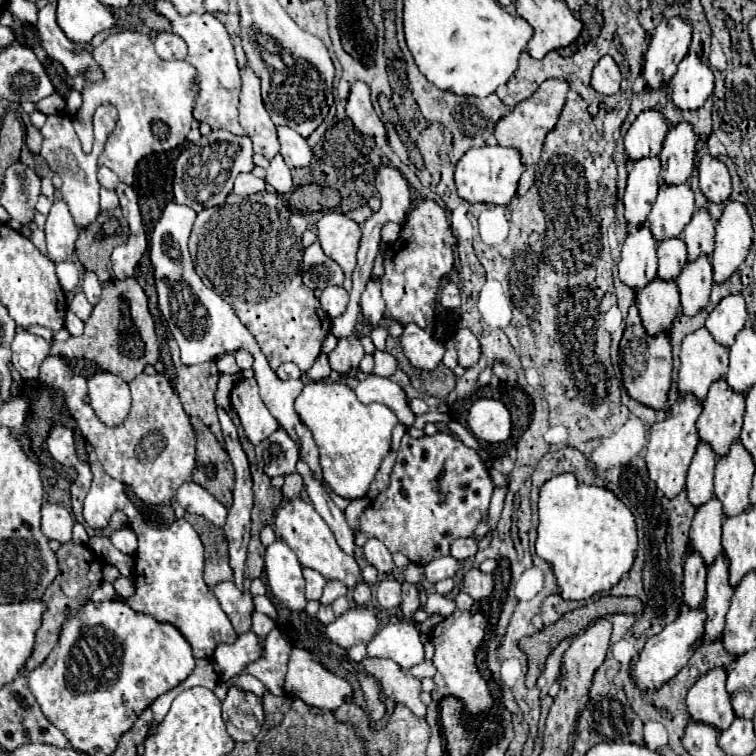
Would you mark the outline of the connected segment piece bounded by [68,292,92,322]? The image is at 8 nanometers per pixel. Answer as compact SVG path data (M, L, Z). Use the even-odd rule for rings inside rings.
M78 292L76 296L74 296L74 300L70 302L70 306L68 306L68 310L72 310L80 320L88 320L88 316L90 316L90 312L92 312L92 304L86 300L86 296L84 296L84 292Z

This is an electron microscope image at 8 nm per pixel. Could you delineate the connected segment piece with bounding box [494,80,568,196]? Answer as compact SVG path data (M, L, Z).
M546 80L540 84L540 88L524 102L516 104L516 108L512 112L508 112L508 116L500 118L496 128L494 128L494 136L498 140L500 146L512 146L522 154L522 164L526 166L526 172L520 178L518 184L518 194L522 196L532 184L534 184L534 166L540 160L540 152L544 146L544 138L550 130L554 130L562 106L566 102L566 94L568 94L568 82L564 80Z

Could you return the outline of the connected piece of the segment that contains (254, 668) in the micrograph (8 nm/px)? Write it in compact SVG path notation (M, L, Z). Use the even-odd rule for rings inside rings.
M274 628L268 634L268 644L264 646L264 656L256 662L252 662L246 670L256 676L270 692L274 694L284 694L284 674L286 674L286 664L290 658L290 640Z

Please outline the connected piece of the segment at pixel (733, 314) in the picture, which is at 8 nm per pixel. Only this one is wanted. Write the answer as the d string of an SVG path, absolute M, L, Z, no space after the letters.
M728 294L714 306L714 310L706 318L706 328L712 332L714 340L732 346L732 340L736 332L746 324L748 314L746 314L746 302L744 296L738 294Z

